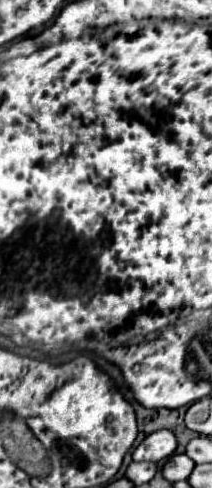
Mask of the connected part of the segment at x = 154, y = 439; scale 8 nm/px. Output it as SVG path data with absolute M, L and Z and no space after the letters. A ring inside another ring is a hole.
M158 429L150 433L132 453L134 461L160 461L176 451L176 435L170 429Z

